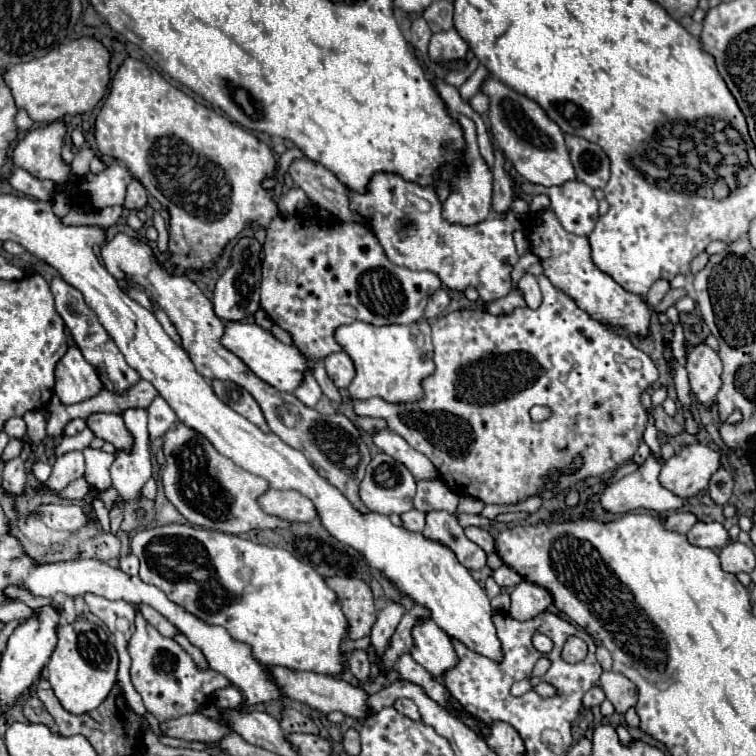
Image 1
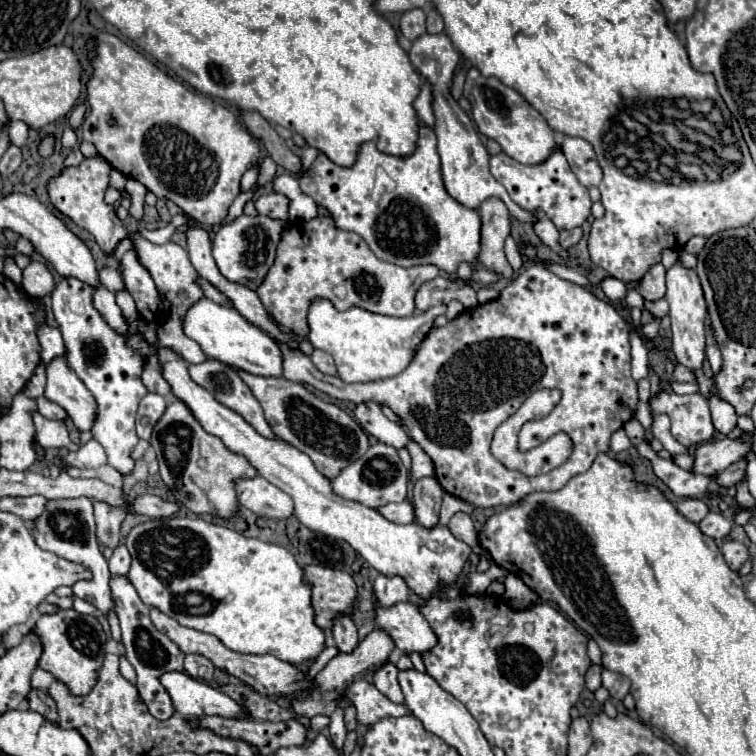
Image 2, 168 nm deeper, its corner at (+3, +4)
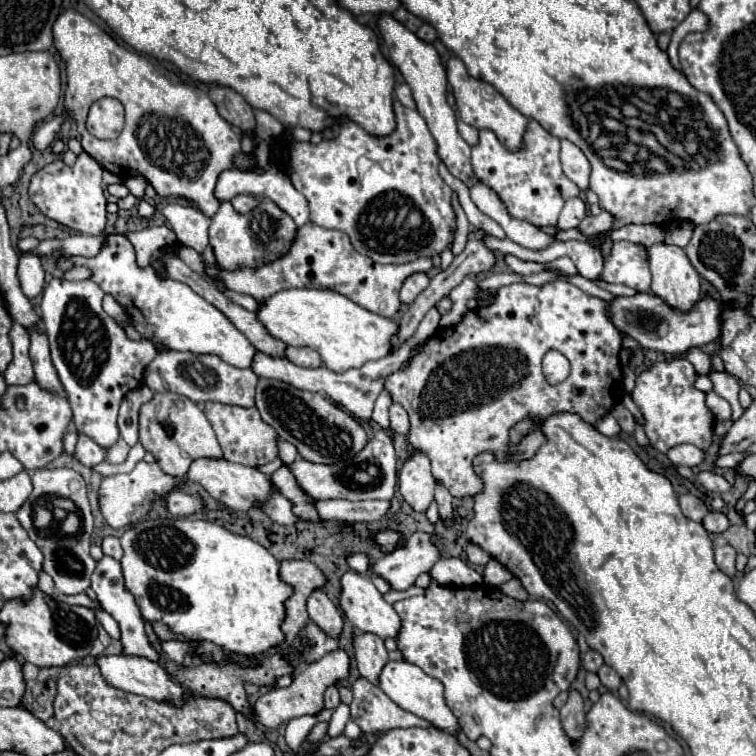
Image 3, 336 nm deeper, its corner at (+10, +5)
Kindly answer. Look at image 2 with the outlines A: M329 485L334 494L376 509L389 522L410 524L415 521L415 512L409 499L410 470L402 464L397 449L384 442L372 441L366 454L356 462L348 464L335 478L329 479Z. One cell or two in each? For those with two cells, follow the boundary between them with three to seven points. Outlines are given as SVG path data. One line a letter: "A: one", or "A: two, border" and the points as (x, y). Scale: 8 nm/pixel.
A: two, border (408, 499), (392, 501), (374, 508)

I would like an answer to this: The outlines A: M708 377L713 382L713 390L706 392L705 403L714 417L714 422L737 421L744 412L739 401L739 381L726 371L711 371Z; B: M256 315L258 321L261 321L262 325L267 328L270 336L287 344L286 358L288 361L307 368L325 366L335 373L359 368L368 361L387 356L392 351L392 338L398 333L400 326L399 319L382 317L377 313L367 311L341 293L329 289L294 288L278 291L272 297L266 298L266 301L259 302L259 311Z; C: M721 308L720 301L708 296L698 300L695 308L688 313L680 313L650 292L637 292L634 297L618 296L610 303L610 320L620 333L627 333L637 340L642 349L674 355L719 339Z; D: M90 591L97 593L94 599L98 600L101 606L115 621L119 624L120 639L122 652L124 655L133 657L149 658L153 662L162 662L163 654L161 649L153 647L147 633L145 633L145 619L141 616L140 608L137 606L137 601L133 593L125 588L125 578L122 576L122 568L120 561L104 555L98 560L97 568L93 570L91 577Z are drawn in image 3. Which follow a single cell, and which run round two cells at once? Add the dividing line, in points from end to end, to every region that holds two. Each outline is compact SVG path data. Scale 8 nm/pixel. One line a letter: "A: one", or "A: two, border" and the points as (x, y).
A: two, border (711, 390), (714, 390), (730, 405), (731, 414), (729, 422)
B: two, border (288, 346), (308, 346), (312, 348), (320, 356), (322, 365)
C: one
D: one

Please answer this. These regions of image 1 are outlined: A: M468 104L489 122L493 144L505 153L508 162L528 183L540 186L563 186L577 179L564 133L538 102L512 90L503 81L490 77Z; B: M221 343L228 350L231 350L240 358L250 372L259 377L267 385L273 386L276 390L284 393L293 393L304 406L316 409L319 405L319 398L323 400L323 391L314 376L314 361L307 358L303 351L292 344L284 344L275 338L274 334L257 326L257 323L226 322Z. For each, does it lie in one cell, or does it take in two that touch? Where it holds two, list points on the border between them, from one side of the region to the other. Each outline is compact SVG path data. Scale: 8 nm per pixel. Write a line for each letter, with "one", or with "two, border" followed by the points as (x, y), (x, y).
A: two, border (482, 91), (489, 98), (487, 119)
B: two, border (311, 373), (309, 372), (301, 384), (292, 392)

